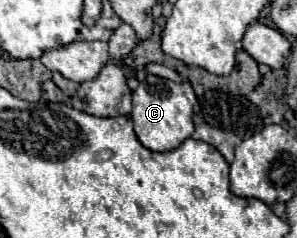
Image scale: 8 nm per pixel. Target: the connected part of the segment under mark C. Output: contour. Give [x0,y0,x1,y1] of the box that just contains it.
[130,74,197,152]

